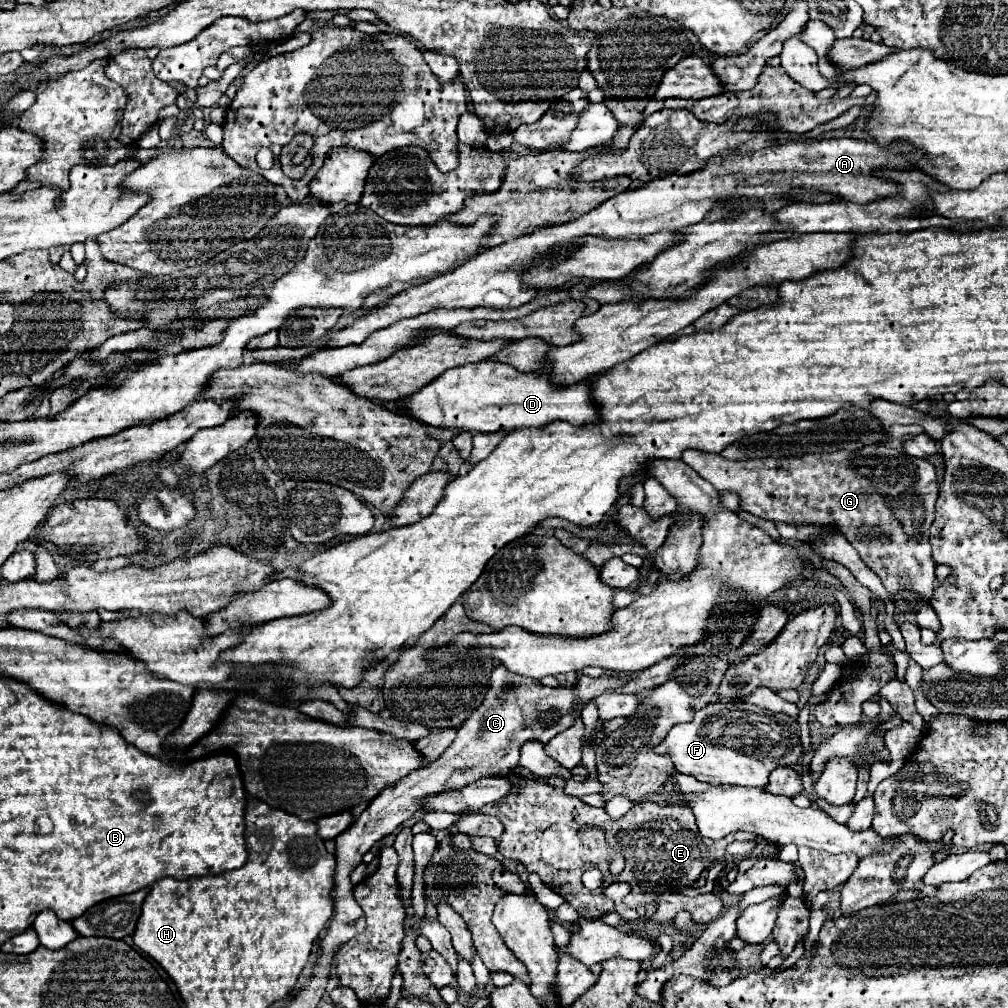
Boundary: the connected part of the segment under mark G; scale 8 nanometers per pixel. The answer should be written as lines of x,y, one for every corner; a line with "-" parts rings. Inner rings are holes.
876,444
876,454
872,454
872,446
868,448
862,448
860,452
822,452
822,454
802,454
802,456
788,456
788,458
760,458
760,460
746,460
746,462
734,462
734,460
726,460
724,456
720,454
706,454
706,452
698,452
698,450
686,450
682,460
692,468
696,470
704,480
708,480
716,490
734,490
740,494
742,502
740,502
740,508
754,514
754,516
760,516
764,520
772,520
772,522
786,522
786,524
816,524
816,526
830,526
830,524
836,524
836,528
840,530
840,534
844,534
844,538
853,544
862,562
874,572
880,576
884,588
892,594
896,595
904,586
912,588
914,592
930,598
934,594
934,580
936,580
936,562
932,560
930,556
930,544
928,544
928,532
930,532
930,526
932,526
932,520
934,520
934,504
936,504
936,498
938,498
938,478
936,478
936,470
934,466
928,462
928,460
920,460
920,458
912,458
900,450
882,450
882,448
890,448
890,446
884,446
884,444
-
868,528
880,528
880,532
884,532
884,536
888,536
892,540
892,544
880,544
874,542
874,540
868,540
873,543
863,543
866,540
856,540
856,530
858,532
868,532

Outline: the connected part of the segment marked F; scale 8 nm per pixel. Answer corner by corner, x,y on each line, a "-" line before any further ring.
716,702
702,708
702,718
696,718
688,724
674,726
668,736
654,748
656,754
668,754
674,762
674,768
680,774
690,774
700,782
720,786
720,784
732,784
732,786
758,786
764,788
768,784
768,776
778,766
796,766
798,764
798,752
804,754
800,744
800,726
796,720
792,720
786,714
774,714
766,712
748,702
732,704
732,702

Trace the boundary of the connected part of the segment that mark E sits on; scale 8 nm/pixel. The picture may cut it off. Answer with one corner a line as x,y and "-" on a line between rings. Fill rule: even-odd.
508,774
508,778
512,780
512,792
504,800
480,810
480,814
496,816
504,826
503,834
495,840
498,851
505,858
522,862
528,872
536,872
542,882
574,906
582,918
602,918
614,912
614,904
604,898
602,888
588,890
582,884
580,878
590,866
596,866
604,874
606,884
628,882
632,886
632,892
624,898
626,906
638,908
658,902
660,910
650,918
654,922
670,922
680,910
688,910
694,922
708,924
724,912
724,904
714,892
702,894
700,898
674,892
676,888
694,888
704,868
724,858
726,846
734,842
734,834
718,842
702,838
692,810
686,804
660,806
642,802
632,806
620,820
612,820
604,808
586,806
580,798
566,796
564,790
552,788
544,780
528,780
516,774
-
550,828
552,840
548,836
-
618,852
624,854
626,868
620,876
610,878
608,864

